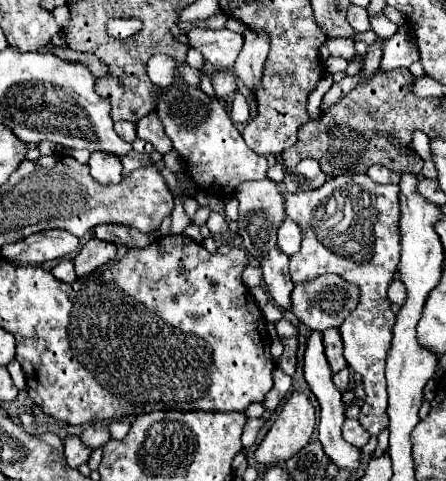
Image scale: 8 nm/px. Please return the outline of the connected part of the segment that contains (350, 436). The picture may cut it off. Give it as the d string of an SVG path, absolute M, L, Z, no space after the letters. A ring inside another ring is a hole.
M347 419L343 423L343 439L355 447L361 447L369 441L369 433L365 433L365 429L361 429L357 419Z

